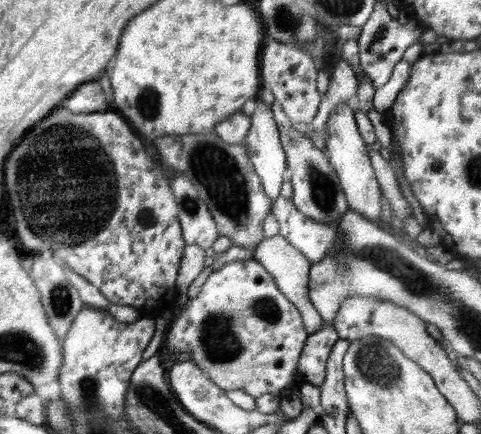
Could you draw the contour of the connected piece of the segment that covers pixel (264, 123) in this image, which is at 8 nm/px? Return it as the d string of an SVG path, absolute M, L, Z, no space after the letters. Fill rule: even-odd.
M260 97L256 101L256 110L249 116L251 127L243 146L272 204L285 181L287 160L271 108Z

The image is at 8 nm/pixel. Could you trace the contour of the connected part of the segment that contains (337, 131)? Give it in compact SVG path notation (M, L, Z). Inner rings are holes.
M348 103L339 104L334 110L331 110L326 129L326 154L329 156L330 162L335 166L339 183L349 208L369 221L377 223L380 220L381 188L377 181L375 170L371 165L368 146L361 137L354 111Z

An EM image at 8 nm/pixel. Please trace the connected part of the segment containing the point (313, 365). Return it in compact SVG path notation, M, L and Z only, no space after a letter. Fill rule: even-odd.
M322 322L322 328L308 336L297 365L303 380L314 386L320 386L324 382L326 361L338 338L336 330L332 325L326 325L326 322Z

